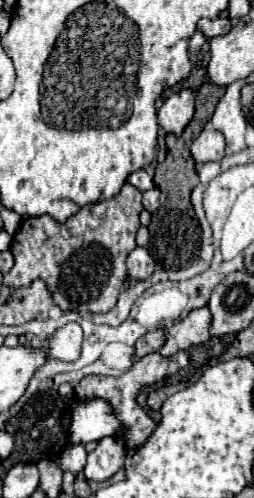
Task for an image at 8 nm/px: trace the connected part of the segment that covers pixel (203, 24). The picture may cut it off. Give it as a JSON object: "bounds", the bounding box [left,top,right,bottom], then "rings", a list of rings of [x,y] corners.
{"bounds":[197,17,231,37],"rings":[[[217,17],[217,19],[201,19],[197,23],[197,29],[207,37],[219,37],[219,35],[227,35],[227,31],[231,31],[231,21],[227,17]]]}

